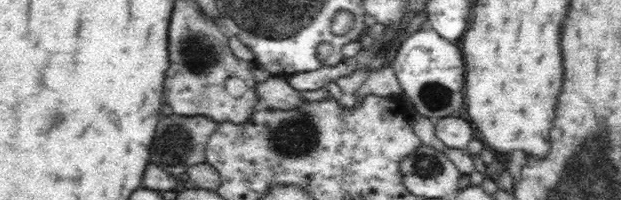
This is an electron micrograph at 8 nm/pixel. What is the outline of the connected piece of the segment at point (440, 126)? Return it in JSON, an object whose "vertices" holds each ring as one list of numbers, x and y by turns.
{"vertices":[[447,116,435,119,435,134,448,148,465,150,474,136,474,128,464,118]]}

